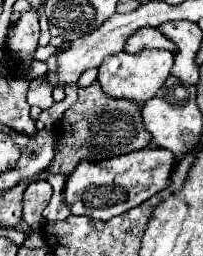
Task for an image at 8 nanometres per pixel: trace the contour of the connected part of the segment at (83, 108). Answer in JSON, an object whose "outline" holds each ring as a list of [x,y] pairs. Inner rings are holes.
{"outline":[[[96,81],[90,87],[78,89],[76,103],[68,111],[64,111],[54,129],[58,137],[58,149],[54,153],[52,167],[48,167],[48,171],[44,171],[44,175],[38,175],[36,179],[46,179],[48,173],[70,175],[82,159],[96,163],[102,159],[144,149],[152,141],[142,123],[140,105],[128,99],[112,99],[104,95],[100,83]]]}

